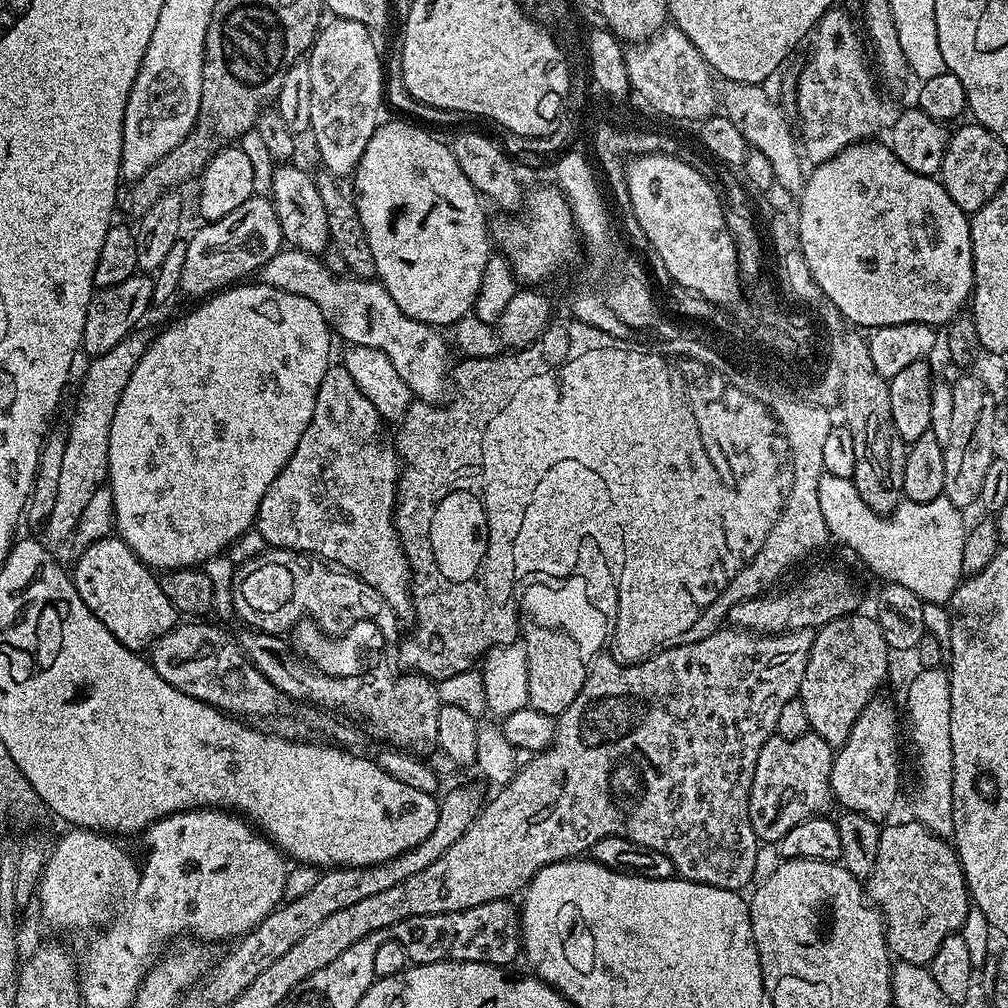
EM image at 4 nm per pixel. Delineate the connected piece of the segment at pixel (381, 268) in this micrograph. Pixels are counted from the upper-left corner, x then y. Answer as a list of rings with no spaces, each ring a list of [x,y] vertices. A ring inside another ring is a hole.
[[[385,119],[380,127],[374,130],[374,134],[362,154],[360,165],[356,167],[354,173],[355,180],[357,192],[355,195],[358,197],[362,227],[366,232],[366,238],[369,239],[372,254],[374,254],[376,275],[382,281],[384,289],[390,294],[390,298],[394,298],[394,302],[398,302],[398,310],[402,310],[402,314],[423,324],[455,326],[460,319],[469,315],[476,307],[478,290],[482,286],[486,264],[494,254],[494,241],[490,235],[490,220],[484,217],[483,206],[485,207],[485,205],[482,203],[482,197],[470,182],[470,178],[466,178],[466,174],[462,172],[462,166],[458,166],[451,147],[445,141],[443,144],[438,137],[431,136],[426,129],[419,128],[416,124],[407,124],[404,120]]]

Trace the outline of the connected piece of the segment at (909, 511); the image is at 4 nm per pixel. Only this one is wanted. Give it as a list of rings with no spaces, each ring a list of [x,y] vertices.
[[[825,474],[818,482],[818,502],[822,505],[829,537],[833,541],[841,540],[881,581],[892,576],[889,584],[901,584],[906,586],[906,590],[914,590],[914,594],[924,598],[930,592],[924,572],[936,572],[936,596],[944,601],[951,598],[960,585],[965,575],[962,570],[965,513],[944,495],[934,498],[934,502],[904,500],[904,532],[892,532],[891,519],[879,516],[866,506],[866,502],[862,502],[862,494],[858,494],[852,481],[846,478]]]

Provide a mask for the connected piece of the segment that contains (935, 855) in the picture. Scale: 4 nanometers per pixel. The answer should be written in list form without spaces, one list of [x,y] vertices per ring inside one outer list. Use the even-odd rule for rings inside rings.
[[[908,818],[905,824],[892,823],[881,827],[878,862],[874,862],[874,874],[867,878],[866,895],[884,918],[889,953],[897,961],[928,966],[934,954],[938,954],[938,946],[942,946],[948,936],[959,933],[966,922],[970,907],[968,883],[955,847],[945,837],[934,834],[914,818]]]

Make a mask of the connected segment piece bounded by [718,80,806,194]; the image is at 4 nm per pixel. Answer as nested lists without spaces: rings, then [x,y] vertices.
[[[724,80],[718,88],[719,107],[722,109],[723,115],[727,116],[730,122],[734,122],[734,126],[738,126],[742,138],[746,138],[749,149],[766,154],[773,167],[775,187],[781,188],[784,192],[799,194],[804,191],[806,160],[802,155],[802,148],[798,143],[793,121],[790,116],[790,121],[788,121],[787,114],[776,105],[775,98],[766,89],[764,84]]]

